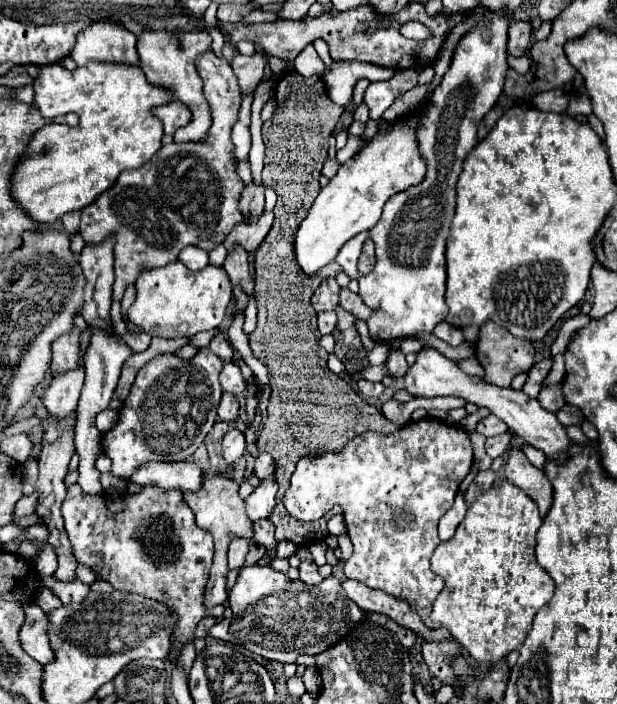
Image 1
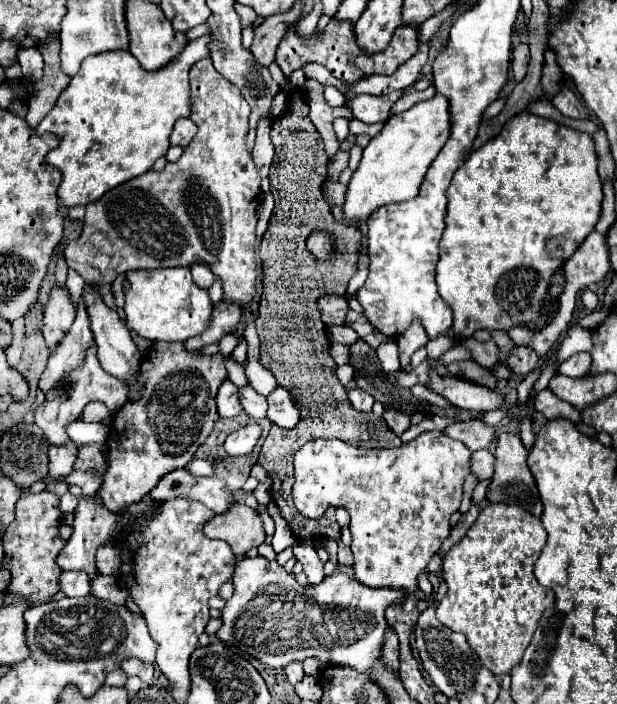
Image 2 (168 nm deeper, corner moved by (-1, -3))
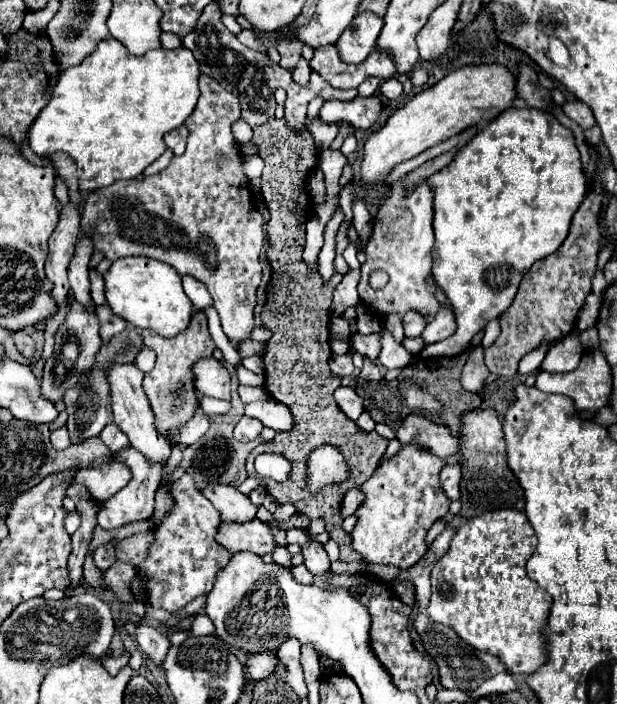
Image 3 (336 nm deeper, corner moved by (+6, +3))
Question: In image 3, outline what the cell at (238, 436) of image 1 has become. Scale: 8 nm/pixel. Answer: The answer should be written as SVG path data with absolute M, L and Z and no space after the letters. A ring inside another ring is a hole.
M242 417L238 423L236 423L236 429L234 429L234 437L240 439L240 441L254 441L260 437L264 425L258 421L258 419L252 419L252 417Z

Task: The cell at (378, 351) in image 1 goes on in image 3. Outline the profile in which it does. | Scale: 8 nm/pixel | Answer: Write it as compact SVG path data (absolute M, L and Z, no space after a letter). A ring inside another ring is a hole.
M382 331L382 351L378 357L378 363L384 365L386 369L404 369L414 361L414 357L400 345L394 341L394 337L390 335L390 331Z

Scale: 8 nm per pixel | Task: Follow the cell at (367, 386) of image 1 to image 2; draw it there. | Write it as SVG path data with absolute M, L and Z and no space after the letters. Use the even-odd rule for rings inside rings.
M351 387L351 389L347 391L347 395L349 395L351 405L353 405L355 409L363 411L363 413L371 411L371 407L373 407L373 403L375 403L375 399L373 399L369 393L365 393L363 389L359 389L359 387Z

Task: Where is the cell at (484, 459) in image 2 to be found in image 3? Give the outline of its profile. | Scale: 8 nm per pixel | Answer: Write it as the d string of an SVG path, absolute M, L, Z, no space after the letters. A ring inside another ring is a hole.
M446 465L440 471L440 489L444 489L450 501L456 501L460 497L460 489L458 489L460 477L462 477L460 465Z

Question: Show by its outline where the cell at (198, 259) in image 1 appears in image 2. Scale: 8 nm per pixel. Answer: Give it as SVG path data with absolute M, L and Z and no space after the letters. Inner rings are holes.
M191 265L191 273L193 273L193 281L203 289L209 289L209 285L215 279L215 275L211 273L211 269L207 269L207 265Z

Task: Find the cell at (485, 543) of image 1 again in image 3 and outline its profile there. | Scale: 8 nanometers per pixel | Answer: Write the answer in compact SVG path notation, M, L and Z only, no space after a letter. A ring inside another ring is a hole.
M500 509L466 521L454 533L446 555L432 567L430 619L452 627L468 645L496 655L514 675L530 675L546 663L544 625L550 615L550 595L526 575L526 559L534 551L536 535L528 517L514 509Z

